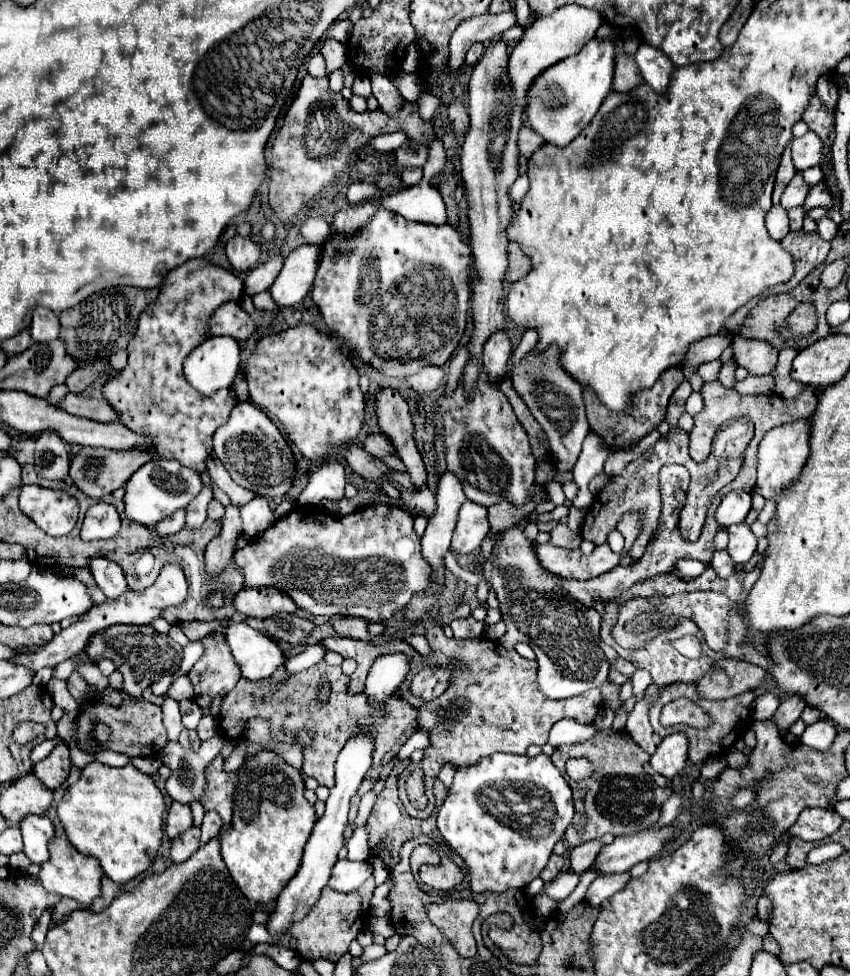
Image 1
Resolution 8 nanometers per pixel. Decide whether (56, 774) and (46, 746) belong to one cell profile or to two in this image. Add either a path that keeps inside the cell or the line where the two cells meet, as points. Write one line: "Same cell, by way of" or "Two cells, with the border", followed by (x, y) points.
Two cells, with the border (32, 766), (35, 766), (39, 761), (42, 761), (43, 759), (45, 759), (45, 757), (48, 757), (48, 754), (56, 747), (56, 745)

